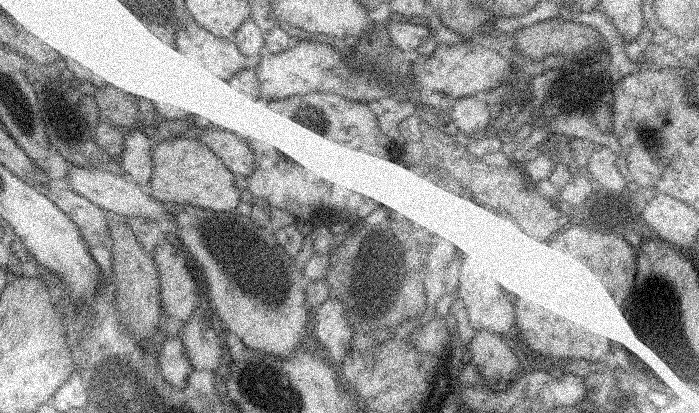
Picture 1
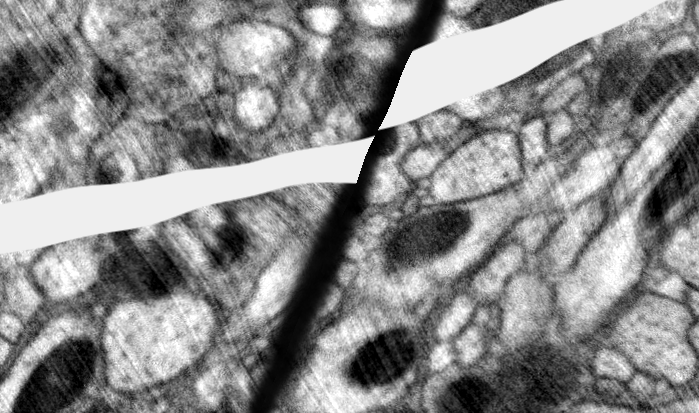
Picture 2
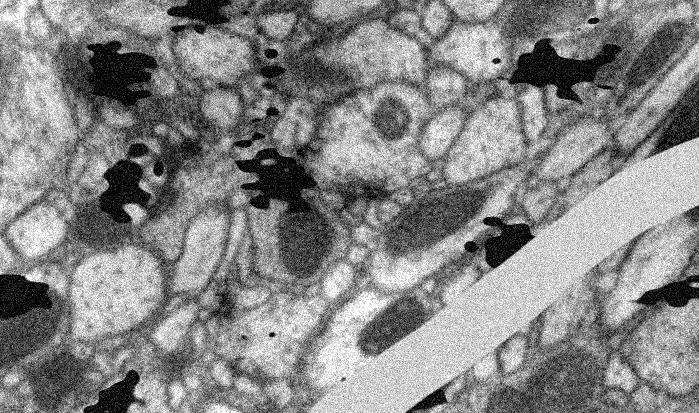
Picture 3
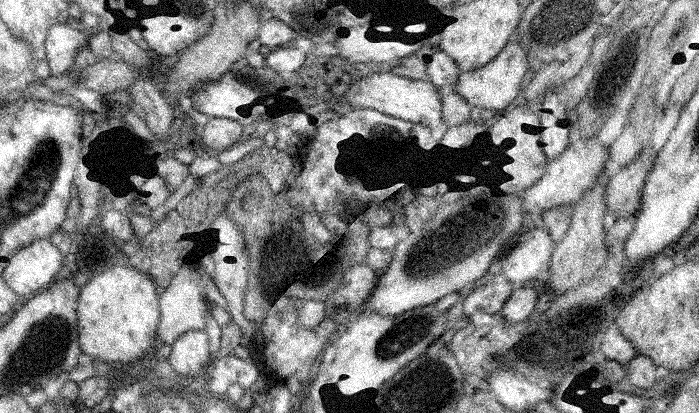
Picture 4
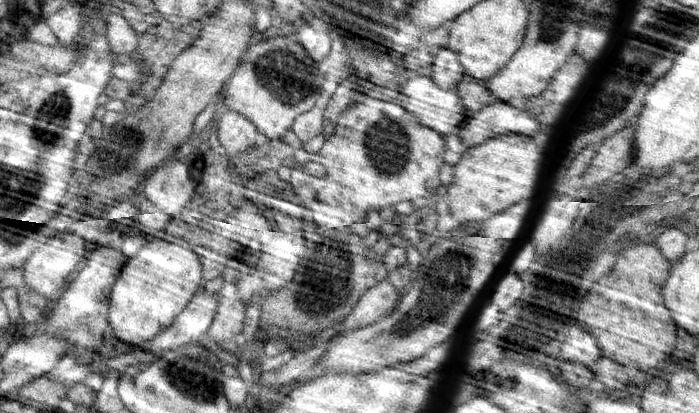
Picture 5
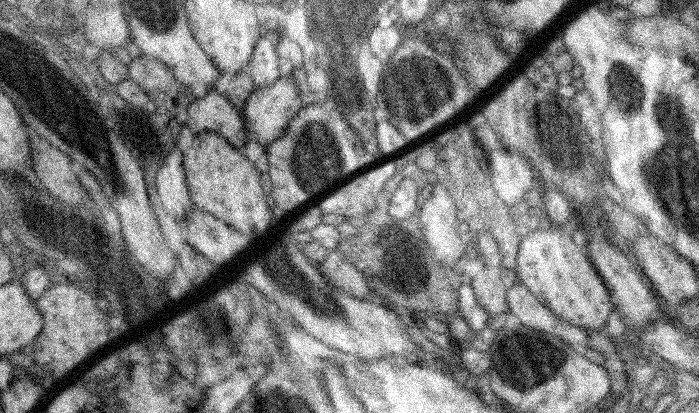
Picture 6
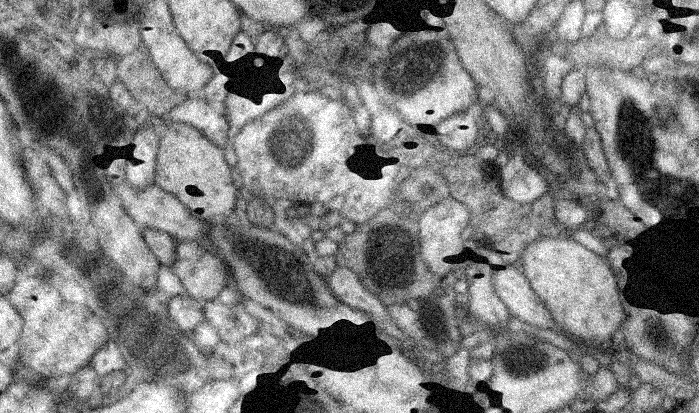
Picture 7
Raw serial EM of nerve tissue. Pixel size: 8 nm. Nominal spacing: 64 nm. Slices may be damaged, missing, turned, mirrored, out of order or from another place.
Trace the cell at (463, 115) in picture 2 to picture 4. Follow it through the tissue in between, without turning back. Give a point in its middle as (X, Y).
(498, 83)

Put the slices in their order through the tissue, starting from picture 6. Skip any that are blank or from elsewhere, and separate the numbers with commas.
6, 5, 7, 4, 1, 3, 2

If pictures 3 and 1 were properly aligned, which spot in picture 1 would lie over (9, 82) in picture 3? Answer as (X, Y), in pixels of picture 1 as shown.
(673, 102)

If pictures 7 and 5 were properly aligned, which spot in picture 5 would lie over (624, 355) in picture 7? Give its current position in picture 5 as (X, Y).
(107, 358)

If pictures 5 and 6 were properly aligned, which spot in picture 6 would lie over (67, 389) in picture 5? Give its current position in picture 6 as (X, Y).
(661, 385)

